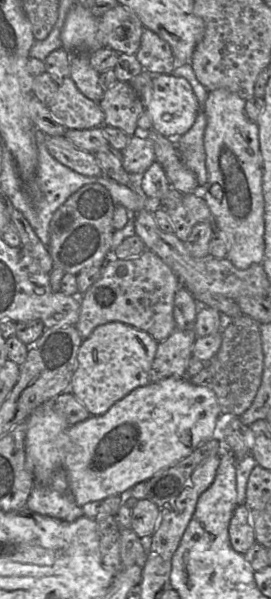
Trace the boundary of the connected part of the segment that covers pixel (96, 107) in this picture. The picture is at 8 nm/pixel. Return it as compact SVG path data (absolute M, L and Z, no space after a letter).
M68 76L58 86L49 105L54 117L67 129L91 129L104 126L104 112L99 103L84 96Z

